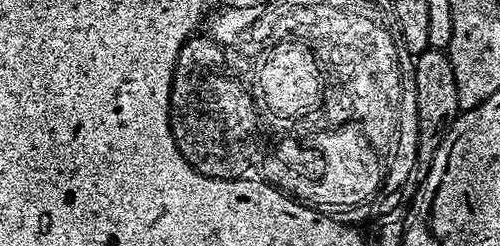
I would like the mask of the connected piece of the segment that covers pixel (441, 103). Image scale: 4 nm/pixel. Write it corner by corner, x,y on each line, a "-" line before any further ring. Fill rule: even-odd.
429,47
421,52
414,63
412,72
412,108
418,115
418,153
414,156
414,164
422,174
430,171
430,163
446,136
450,125
460,115
458,95
456,94
456,74
452,74
452,62
445,51

